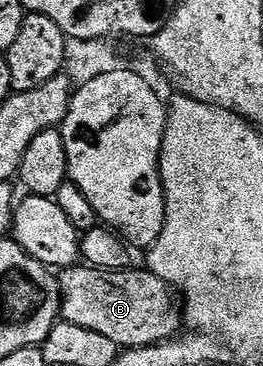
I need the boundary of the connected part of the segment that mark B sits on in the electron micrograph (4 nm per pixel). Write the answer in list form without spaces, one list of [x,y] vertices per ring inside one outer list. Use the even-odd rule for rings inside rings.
[[[79,263],[73,269],[61,270],[61,320],[100,331],[123,350],[160,345],[179,336],[184,317],[175,294],[149,267],[141,268],[95,269]]]

